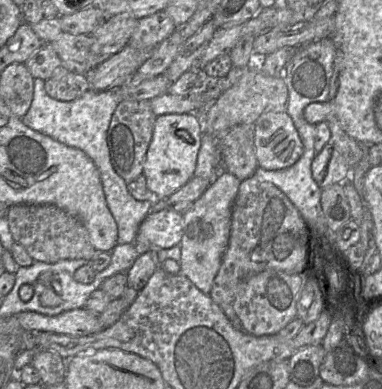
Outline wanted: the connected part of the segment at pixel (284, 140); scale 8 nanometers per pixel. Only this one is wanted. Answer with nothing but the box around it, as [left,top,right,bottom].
[254,111,304,170]

